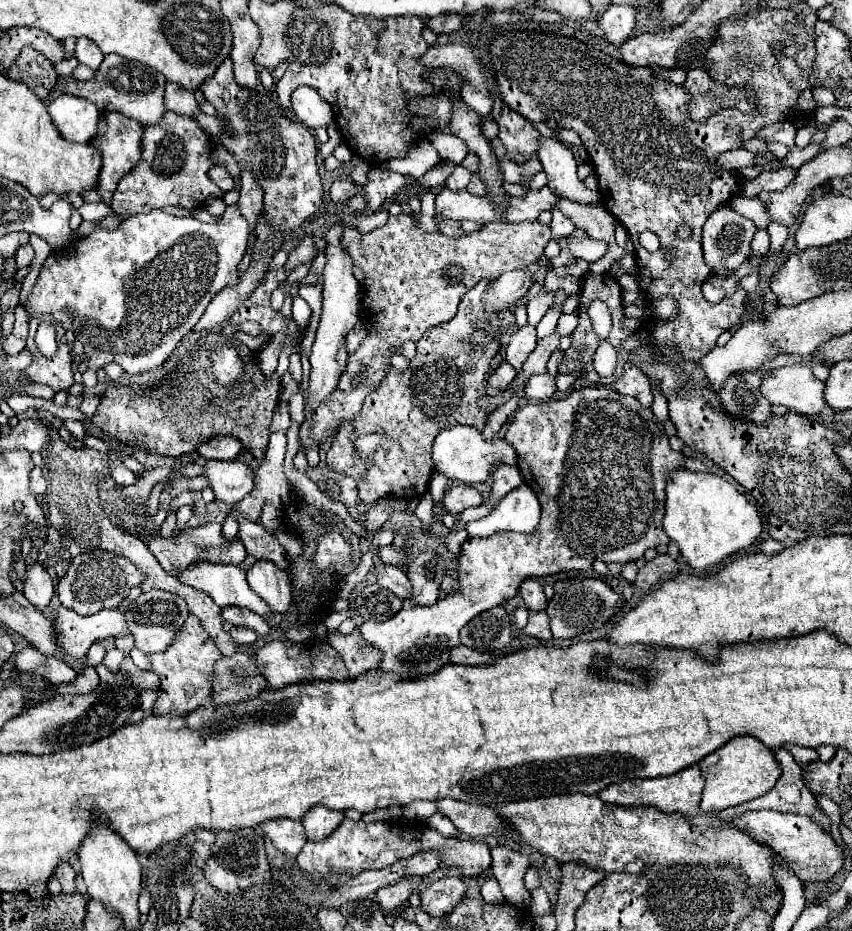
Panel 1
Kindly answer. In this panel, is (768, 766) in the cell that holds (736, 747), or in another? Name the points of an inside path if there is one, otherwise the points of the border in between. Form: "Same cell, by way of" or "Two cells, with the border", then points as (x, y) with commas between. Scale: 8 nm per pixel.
Same cell, by way of (754, 758)

